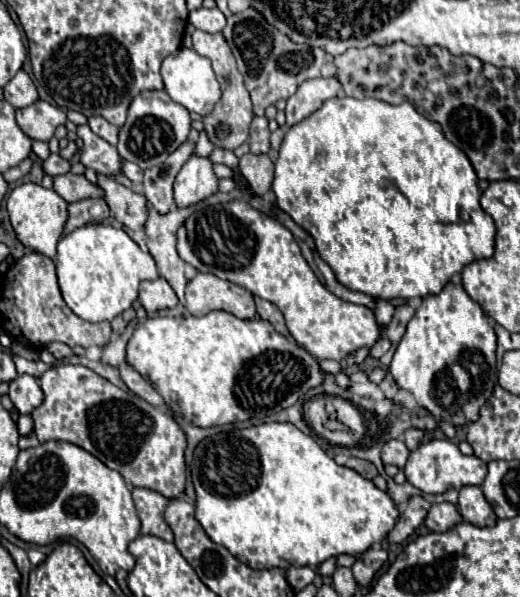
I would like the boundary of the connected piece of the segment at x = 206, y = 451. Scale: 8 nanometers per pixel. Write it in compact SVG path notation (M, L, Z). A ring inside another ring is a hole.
M262 423L262 425L246 427L246 429L228 429L228 431L212 433L204 441L200 441L198 447L194 449L194 457L192 457L192 463L190 463L190 473L192 473L192 483L194 483L194 491L196 491L196 519L204 527L206 535L214 543L226 547L238 561L250 565L252 569L272 569L272 567L288 569L288 565L316 567L322 561L326 561L328 557L338 557L342 553L360 555L372 543L380 543L398 521L396 503L392 501L392 497L388 493L380 491L370 479L360 477L354 469L336 465L336 461L332 457L328 457L328 453L322 451L322 447L318 447L318 443L312 437L308 437L306 433L296 429L292 423Z

